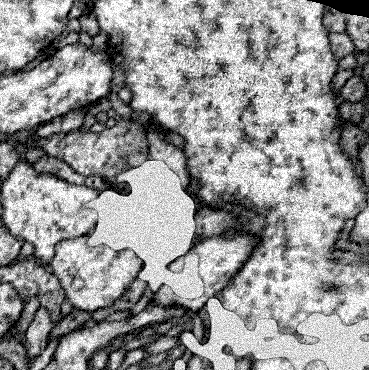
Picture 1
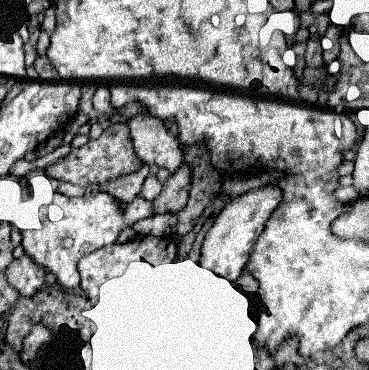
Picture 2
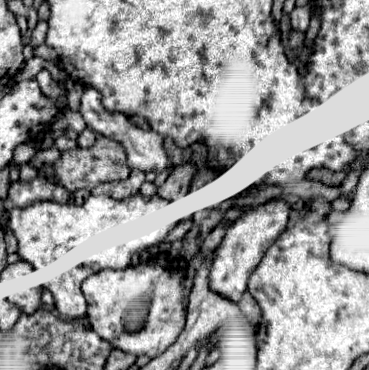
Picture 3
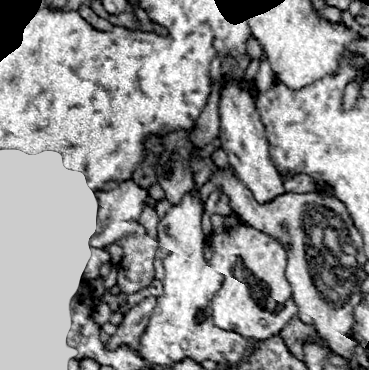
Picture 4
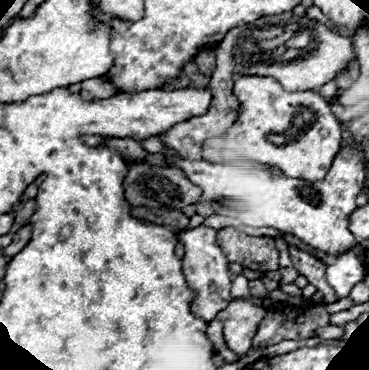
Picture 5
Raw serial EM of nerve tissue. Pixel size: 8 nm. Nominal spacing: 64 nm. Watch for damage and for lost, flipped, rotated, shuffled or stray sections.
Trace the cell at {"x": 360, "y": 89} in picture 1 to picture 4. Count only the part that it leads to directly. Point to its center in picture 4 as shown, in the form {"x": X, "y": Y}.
{"x": 115, "y": 3}

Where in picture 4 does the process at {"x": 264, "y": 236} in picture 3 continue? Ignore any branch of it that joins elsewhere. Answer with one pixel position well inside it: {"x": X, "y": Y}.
{"x": 244, "y": 138}

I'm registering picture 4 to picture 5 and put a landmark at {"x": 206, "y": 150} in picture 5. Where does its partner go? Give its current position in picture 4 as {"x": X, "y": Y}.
{"x": 215, "y": 197}

